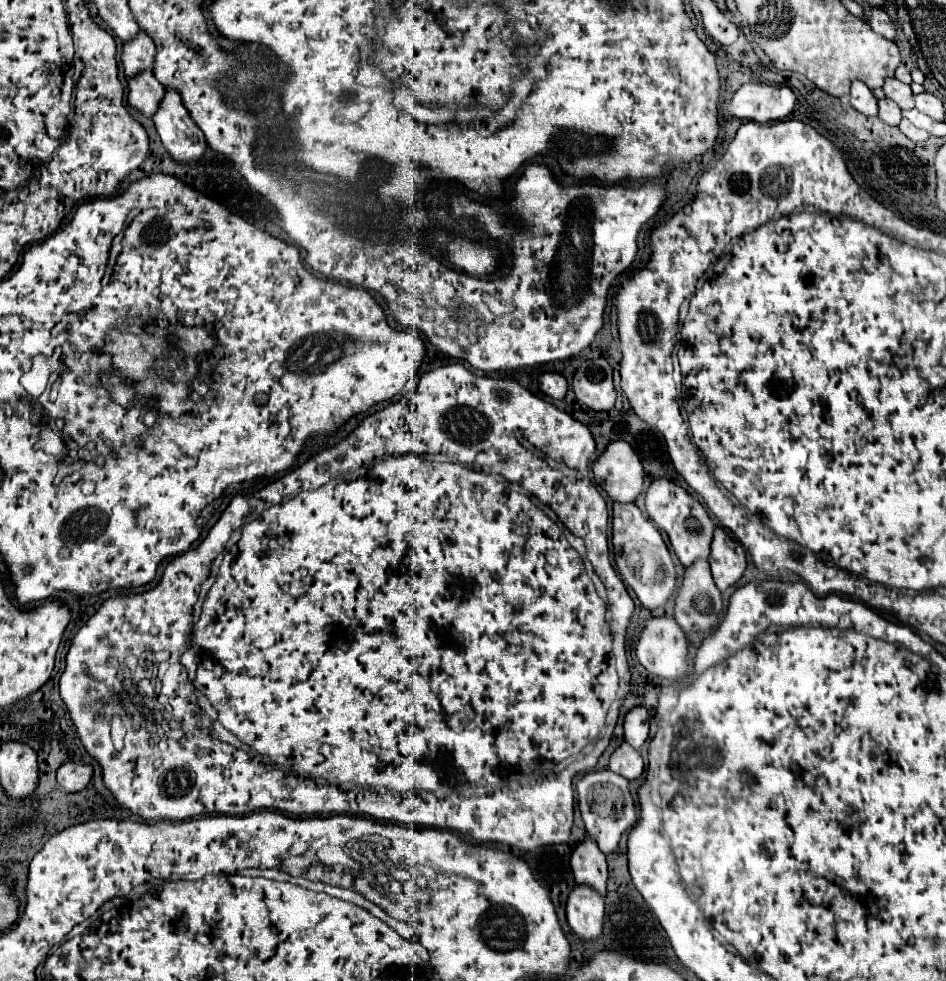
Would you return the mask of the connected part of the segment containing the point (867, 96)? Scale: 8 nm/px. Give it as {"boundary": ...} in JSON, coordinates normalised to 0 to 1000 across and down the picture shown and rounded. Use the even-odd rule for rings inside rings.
{"boundary":[[[910,82],[900,84],[897,98],[900,98],[900,108],[906,114],[910,114],[914,118],[927,118],[927,100]]]}

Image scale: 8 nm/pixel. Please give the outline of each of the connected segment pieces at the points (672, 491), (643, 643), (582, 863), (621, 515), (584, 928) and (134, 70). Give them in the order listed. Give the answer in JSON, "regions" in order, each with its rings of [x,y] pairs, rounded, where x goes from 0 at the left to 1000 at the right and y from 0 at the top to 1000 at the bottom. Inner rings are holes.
{"regions":[[[[695,487],[682,504],[682,514],[684,514],[686,528],[692,532],[697,540],[705,542],[707,552],[724,579],[728,579],[735,571],[749,571],[756,532],[752,530],[747,520],[726,499],[707,491],[705,487]]],[[[688,630],[678,644],[671,667],[680,681],[701,693],[720,693],[726,687],[726,650],[711,630]]],[[[618,856],[614,862],[606,866],[604,887],[608,891],[610,901],[623,903],[635,913],[642,911],[642,877],[637,871],[633,871],[633,864],[629,864],[625,856]]],[[[650,514],[648,518],[648,563],[659,593],[673,606],[686,624],[699,622],[716,601],[716,583],[697,540],[680,526],[671,514]]],[[[608,903],[599,917],[599,938],[604,948],[616,960],[629,960],[637,954],[640,924],[637,915],[623,905]]],[[[147,33],[143,41],[134,43],[130,49],[128,61],[132,67],[132,77],[143,80],[145,75],[153,71],[162,71],[164,57],[166,57],[166,51],[164,51],[162,41],[153,33]]]]}

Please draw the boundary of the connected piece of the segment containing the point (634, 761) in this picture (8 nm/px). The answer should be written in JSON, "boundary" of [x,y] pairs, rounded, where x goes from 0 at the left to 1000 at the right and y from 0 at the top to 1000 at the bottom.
{"boundary":[[[656,758],[648,771],[646,771],[646,777],[644,777],[644,785],[648,785],[650,789],[663,793],[665,797],[667,795],[673,795],[680,787],[680,775],[678,775],[678,769],[673,765],[669,765],[665,758]]]}

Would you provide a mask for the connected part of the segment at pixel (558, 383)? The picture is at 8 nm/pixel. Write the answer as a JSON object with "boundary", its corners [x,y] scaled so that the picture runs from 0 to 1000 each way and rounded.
{"boundary":[[[576,379],[570,383],[570,396],[585,408],[595,408],[599,402],[599,387],[591,379]]]}

